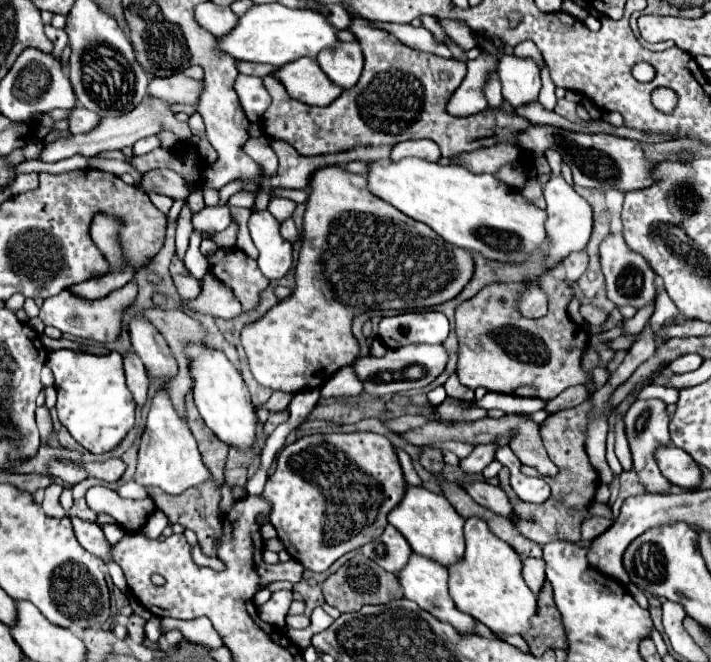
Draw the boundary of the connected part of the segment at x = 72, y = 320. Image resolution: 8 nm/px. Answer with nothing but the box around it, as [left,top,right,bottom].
[40,280,138,342]

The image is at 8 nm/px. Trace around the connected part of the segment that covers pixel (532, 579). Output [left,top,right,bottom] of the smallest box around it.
[522,558,546,594]

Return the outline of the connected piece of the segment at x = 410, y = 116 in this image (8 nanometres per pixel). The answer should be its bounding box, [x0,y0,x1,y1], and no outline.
[262,16,530,158]

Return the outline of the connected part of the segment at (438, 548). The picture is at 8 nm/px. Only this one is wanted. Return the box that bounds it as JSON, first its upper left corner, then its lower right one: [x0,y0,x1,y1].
[388,486,464,568]

